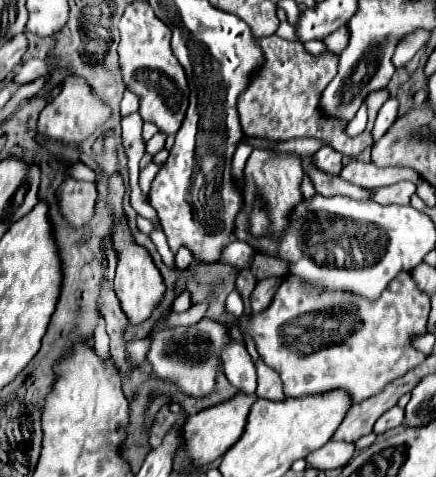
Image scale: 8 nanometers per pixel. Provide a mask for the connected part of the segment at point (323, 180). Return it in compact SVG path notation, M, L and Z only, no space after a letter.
M311 155L303 161L303 173L309 175L311 183L315 185L315 191L321 195L349 195L353 199L369 199L367 189L361 189L349 181L343 181L341 177L319 171L319 167L315 167L315 163L311 163Z

